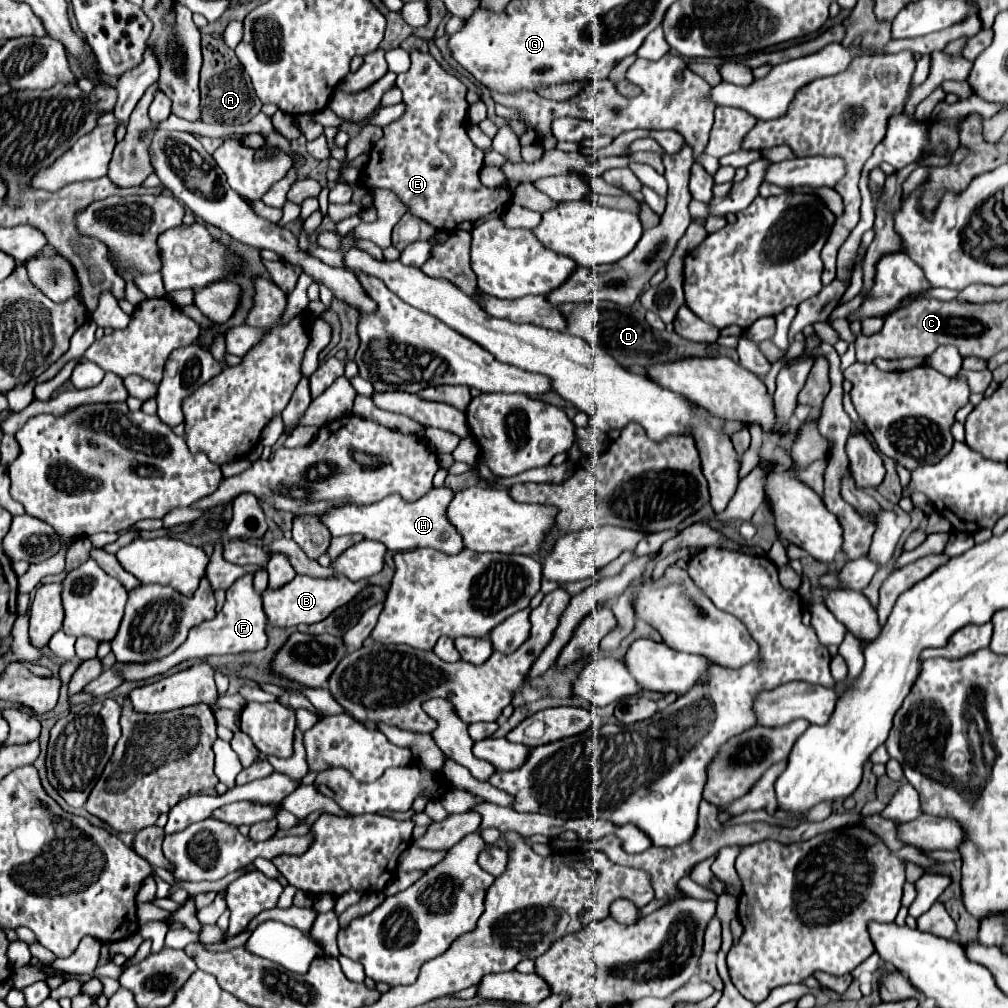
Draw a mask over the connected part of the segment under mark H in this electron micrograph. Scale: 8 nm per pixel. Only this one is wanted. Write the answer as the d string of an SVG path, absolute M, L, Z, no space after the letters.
M447 486L441 488L431 488L423 498L417 502L405 502L401 496L393 494L387 496L375 504L369 506L357 506L357 504L345 504L339 508L329 510L327 514L321 516L323 524L329 528L331 536L345 536L345 534L363 534L369 540L383 542L387 550L395 552L405 552L413 548L435 548L445 554L457 554L465 550L461 544L461 534L453 524L445 520L445 508L449 506L449 500L453 500L455 492Z

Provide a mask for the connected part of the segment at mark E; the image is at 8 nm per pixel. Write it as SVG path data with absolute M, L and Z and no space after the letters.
M413 48L413 50L409 52L409 56L411 56L411 68L409 68L407 72L403 72L403 74L397 76L397 86L399 86L401 92L403 92L403 102L407 104L407 112L405 112L399 120L395 120L395 122L391 122L389 126L383 128L383 138L381 138L381 140L373 146L373 150L369 152L369 162L367 162L365 170L363 170L363 174L365 174L365 178L367 178L367 182L369 182L371 186L381 186L381 188L393 190L393 192L409 206L409 212L411 212L413 216L429 222L433 228L437 228L437 230L467 230L467 232L471 232L473 228L481 226L485 220L491 220L491 218L501 216L503 210L505 210L505 206L507 206L507 202L509 202L509 196L507 196L505 192L497 192L497 188L485 188L485 186L481 184L481 180L479 180L479 166L483 166L483 152L481 152L481 150L469 140L469 136L467 136L467 128L465 128L467 108L469 108L469 104L467 104L467 100L465 100L467 88L465 88L455 76L447 74L447 72L437 64L437 60L435 60L431 54L425 54L425 52L417 50L417 48Z

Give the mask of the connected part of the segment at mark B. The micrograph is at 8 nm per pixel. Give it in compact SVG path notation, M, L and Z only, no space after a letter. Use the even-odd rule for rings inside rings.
M297 574L291 584L285 584L277 590L265 588L261 594L263 610L267 614L267 620L271 626L297 626L297 624L315 624L325 620L335 608L347 604L351 598L357 596L359 590L363 590L369 582L351 582L345 576L333 576L333 578L311 578Z

